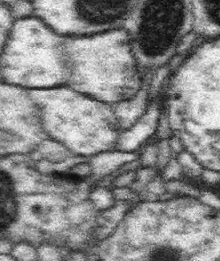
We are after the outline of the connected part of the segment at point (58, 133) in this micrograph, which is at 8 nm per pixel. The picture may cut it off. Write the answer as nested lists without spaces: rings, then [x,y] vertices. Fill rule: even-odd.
[[[71,88],[55,90],[29,90],[33,102],[45,104],[43,108],[44,130],[53,140],[59,140],[72,152],[80,156],[95,156],[100,153],[117,151],[117,142],[121,128],[117,126],[115,111],[109,103],[89,98]],[[89,146],[89,150],[87,150]]]

